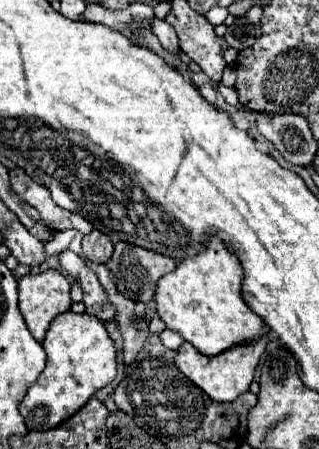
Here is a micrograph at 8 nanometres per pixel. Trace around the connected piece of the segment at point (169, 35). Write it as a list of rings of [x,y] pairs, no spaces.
[[[153,18],[153,32],[155,36],[161,40],[161,44],[171,52],[171,54],[177,54],[179,50],[179,40],[177,40],[177,34],[175,30],[171,28],[171,24],[167,24],[165,20],[159,20],[159,18]]]

